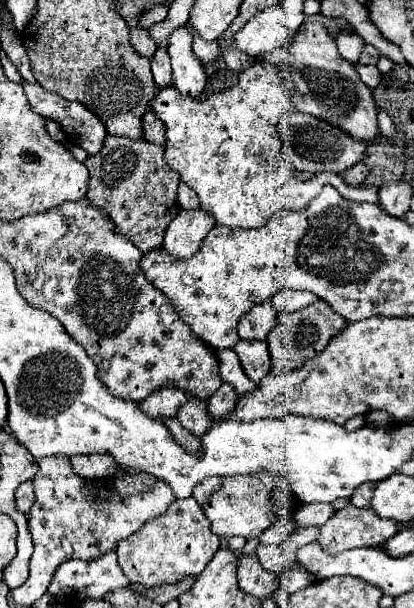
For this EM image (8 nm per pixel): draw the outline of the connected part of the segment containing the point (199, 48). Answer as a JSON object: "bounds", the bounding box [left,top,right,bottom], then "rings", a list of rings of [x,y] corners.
{"bounds":[185,25,217,67],"rings":[[[185,25],[185,27],[187,27],[187,31],[193,35],[191,49],[193,49],[195,57],[201,61],[201,65],[203,65],[203,67],[213,65],[213,63],[217,61],[217,45],[215,45],[215,41],[213,41],[213,43],[203,41],[203,39],[197,35],[197,31],[195,31],[191,25]]]}

